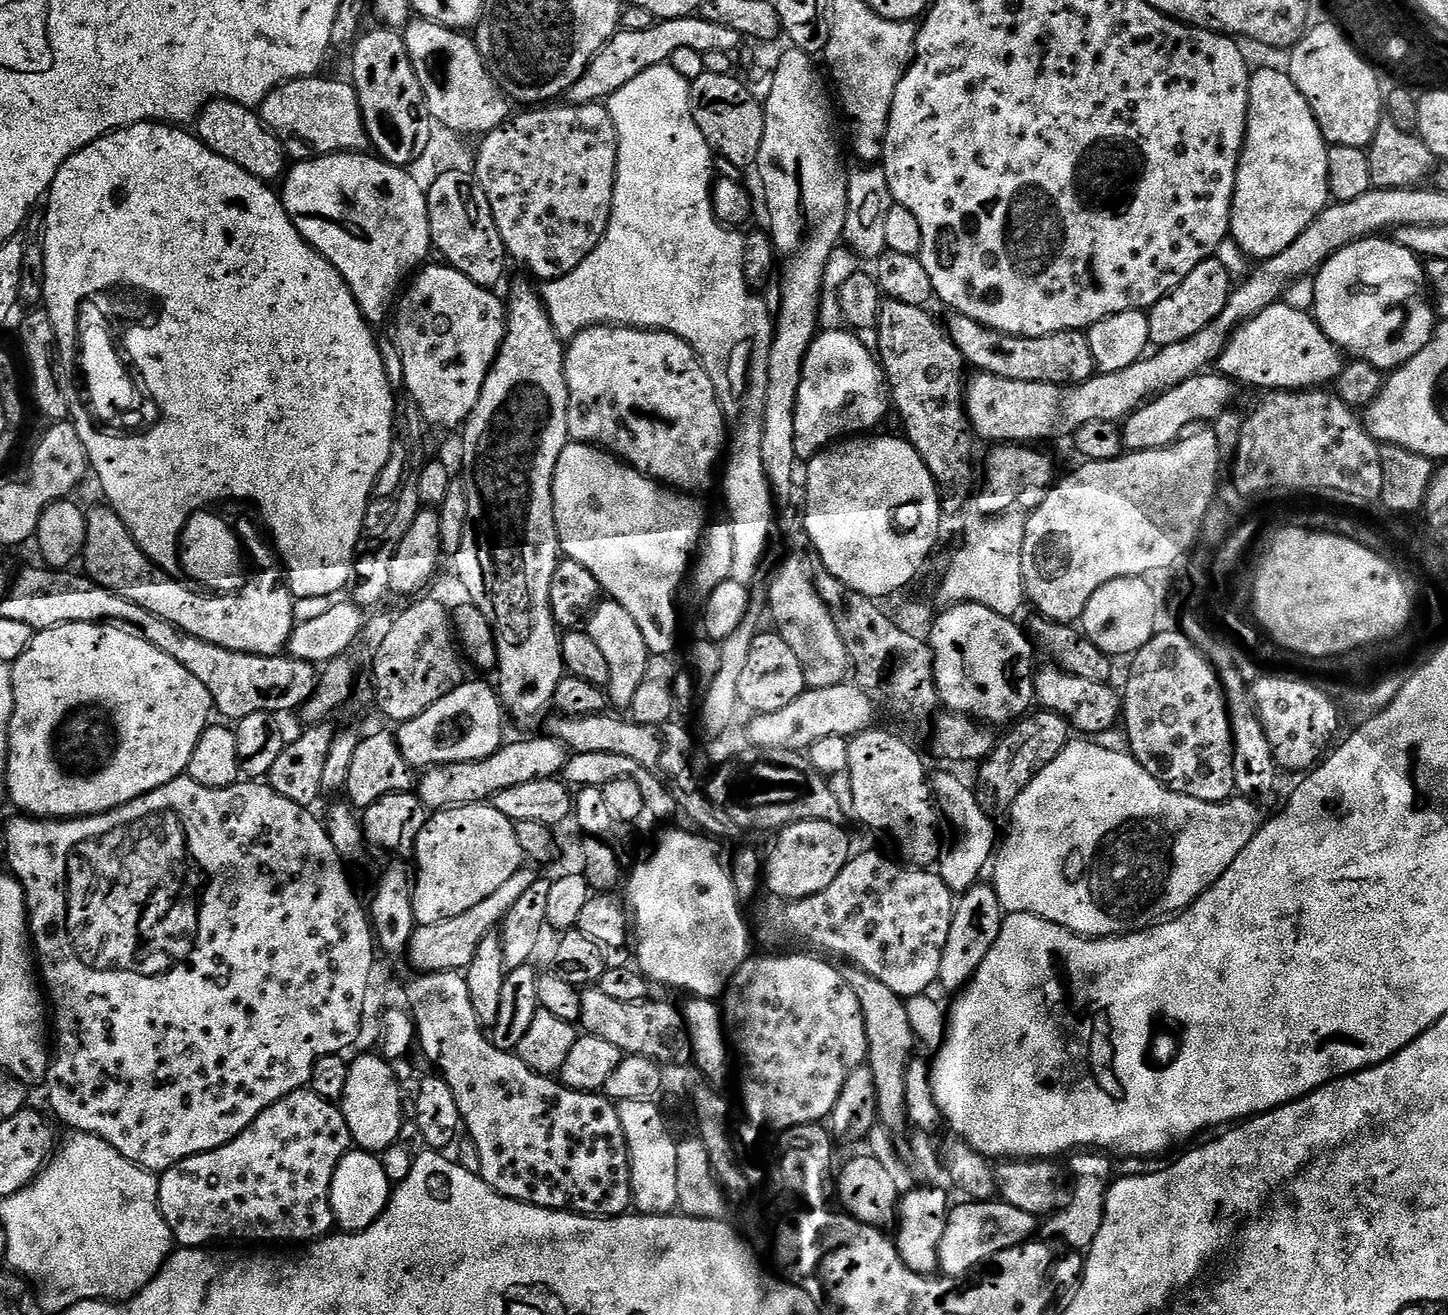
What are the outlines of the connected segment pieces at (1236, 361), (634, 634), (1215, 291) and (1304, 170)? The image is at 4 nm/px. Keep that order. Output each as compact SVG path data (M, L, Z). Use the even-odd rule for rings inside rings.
M1277 302L1233 332L1220 355L1218 372L1259 390L1316 390L1331 385L1346 371L1344 360L1345 353L1320 329L1315 315Z
M608 598L592 609L586 620L586 631L590 638L594 638L594 646L602 650L606 663L610 665L610 682L606 689L609 701L615 707L617 704L624 710L631 709L634 694L646 675L646 662L650 655L646 638L642 638L642 630L638 630L638 622L634 622L620 604Z
M1215 258L1204 260L1170 294L1158 298L1154 307L1147 309L1150 322L1150 345L1153 349L1165 348L1186 342L1186 338L1194 338L1198 330L1206 330L1226 310L1226 302L1234 291L1234 277L1227 272L1222 262Z
M1260 68L1251 73L1248 77L1248 121L1246 122L1246 134L1244 135L1244 145L1240 151L1240 161L1238 162L1238 170L1236 171L1236 185L1234 186L1234 194L1232 195L1232 227L1230 236L1236 240L1238 246L1244 252L1245 257L1251 258L1253 261L1269 260L1274 258L1274 254L1282 254L1282 250L1286 250L1286 246L1290 246L1290 242L1294 242L1294 238L1298 238L1298 234L1302 234L1302 230L1306 230L1310 226L1310 222L1314 222L1314 218L1318 218L1318 214L1322 214L1322 210L1328 207L1330 197L1328 195L1328 150L1330 145L1324 141L1322 130L1318 126L1318 122L1314 118L1314 114L1310 110L1310 102L1306 102L1306 98L1302 98L1302 90L1298 90L1298 86L1294 86L1294 82L1288 76L1287 71L1276 68Z

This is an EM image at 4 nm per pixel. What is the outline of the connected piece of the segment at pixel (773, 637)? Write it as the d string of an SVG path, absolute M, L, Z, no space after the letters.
M761 630L757 632L754 642L750 646L750 658L746 661L746 670L742 670L742 678L738 678L738 698L741 709L761 716L774 714L774 710L783 710L794 702L808 688L808 683L802 670L802 662L798 662L794 650L782 638L779 631Z

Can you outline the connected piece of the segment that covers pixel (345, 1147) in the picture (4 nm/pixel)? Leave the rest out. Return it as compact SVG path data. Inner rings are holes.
M300 1088L296 1092L286 1094L286 1098L274 1102L266 1110L262 1110L262 1114L258 1114L258 1118L254 1118L254 1122L250 1122L250 1126L246 1126L242 1134L226 1142L226 1146L191 1156L178 1162L173 1168L167 1168L159 1177L162 1218L166 1218L170 1226L173 1241L182 1248L202 1248L211 1245L211 1240L304 1240L303 1242L321 1240L334 1228L330 1202L334 1170L352 1147L350 1126L346 1126L346 1118L340 1113L339 1107L333 1101L314 1094L308 1088Z

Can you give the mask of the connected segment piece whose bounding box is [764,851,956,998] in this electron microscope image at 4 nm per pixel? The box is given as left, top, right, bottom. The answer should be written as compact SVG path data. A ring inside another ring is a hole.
M857 851L852 859L848 861L847 866L842 870L842 874L838 874L838 878L834 878L834 882L830 882L830 886L826 886L826 890L822 890L813 896L807 896L801 900L789 900L783 905L784 909L775 908L774 905L768 904L764 908L764 936L768 940L772 940L776 936L776 931L781 928L788 936L793 936L796 940L805 940L808 944L813 944L821 953L832 956L845 956L847 963L854 968L862 969L866 974L870 974L874 978L878 978L880 982L890 986L890 990L894 990L894 994L905 998L910 996L923 996L929 991L931 984L935 985L940 978L942 970L942 954L946 951L946 942L950 942L950 926L952 925L952 915L956 912L956 900L954 893L950 890L950 886L946 886L946 882L942 882L939 871L929 870L927 868L913 868L907 863L901 862L899 859L891 860L888 856L883 856L880 852L860 852Z

